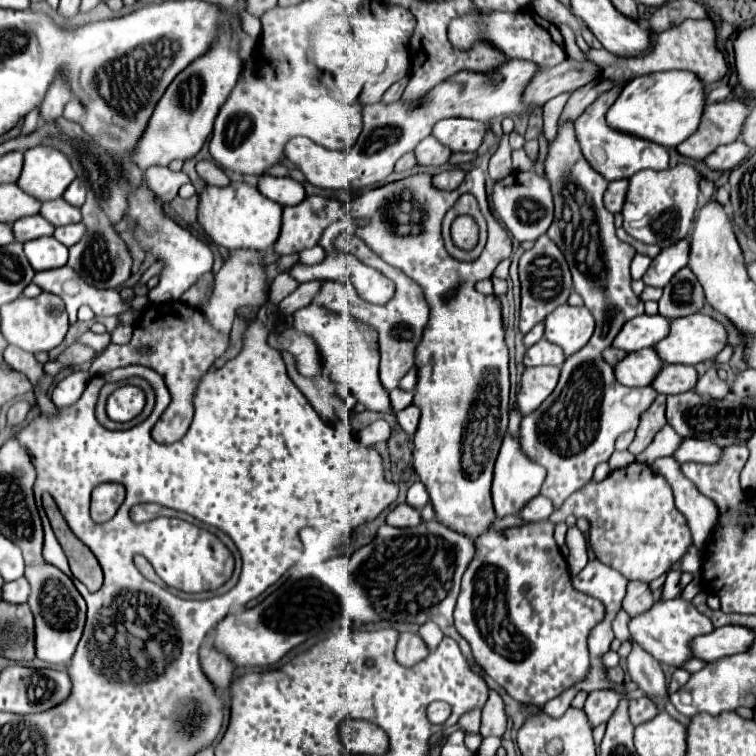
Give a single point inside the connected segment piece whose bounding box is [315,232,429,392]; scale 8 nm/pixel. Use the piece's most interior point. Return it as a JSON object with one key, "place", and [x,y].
{"place":[399,329]}

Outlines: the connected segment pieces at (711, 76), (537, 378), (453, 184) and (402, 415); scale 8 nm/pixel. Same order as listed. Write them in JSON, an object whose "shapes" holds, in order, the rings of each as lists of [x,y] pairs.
{"shapes":[[[[711,18],[705,20],[685,20],[679,26],[673,26],[665,32],[661,32],[657,36],[657,44],[653,48],[651,54],[647,56],[637,56],[637,58],[629,58],[629,60],[617,60],[617,56],[609,56],[609,52],[601,50],[591,50],[587,54],[589,60],[593,60],[595,64],[599,64],[603,68],[603,76],[595,86],[583,86],[581,90],[575,90],[569,98],[569,102],[565,104],[565,110],[559,118],[559,126],[577,120],[577,116],[581,116],[581,112],[605,90],[613,88],[615,84],[625,84],[629,80],[633,80],[635,76],[641,74],[651,74],[651,72],[665,72],[665,70],[689,70],[695,72],[699,76],[699,80],[709,86],[717,80],[721,80],[727,72],[727,64],[723,54],[717,50],[717,40],[715,40],[715,24],[711,22]]],[[[535,366],[525,368],[521,376],[521,388],[517,392],[517,406],[521,416],[535,412],[541,402],[555,390],[559,380],[557,366]]],[[[451,166],[451,168],[445,168],[443,172],[439,172],[437,176],[433,176],[433,184],[437,188],[441,188],[441,190],[453,190],[453,188],[457,188],[463,182],[465,174],[467,172],[463,168]]],[[[411,404],[405,410],[397,412],[397,422],[409,436],[413,436],[413,432],[417,430],[417,424],[419,424],[419,408]]]]}

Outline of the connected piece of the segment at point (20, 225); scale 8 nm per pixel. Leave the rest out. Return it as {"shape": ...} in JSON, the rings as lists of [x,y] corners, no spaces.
{"shape":[[[35,214],[35,216],[29,216],[29,218],[19,218],[13,224],[13,232],[15,232],[17,242],[29,242],[29,240],[35,240],[35,238],[41,238],[41,236],[53,236],[55,226],[49,224],[43,216]]]}

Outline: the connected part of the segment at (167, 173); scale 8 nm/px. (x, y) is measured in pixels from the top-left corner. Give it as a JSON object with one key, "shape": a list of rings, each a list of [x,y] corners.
{"shape":[[[153,166],[145,170],[145,182],[157,194],[157,198],[167,204],[177,196],[179,188],[189,182],[189,176],[183,170],[173,172],[167,166]]]}

